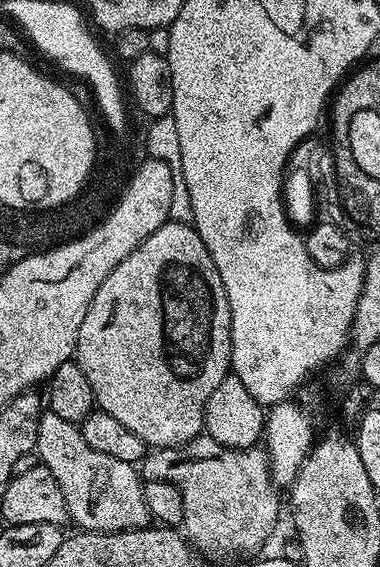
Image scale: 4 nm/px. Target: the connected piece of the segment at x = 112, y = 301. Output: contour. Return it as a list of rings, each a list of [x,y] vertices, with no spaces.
[[[169,222],[164,224],[150,238],[146,238],[133,250],[110,274],[106,274],[106,282],[98,286],[98,294],[90,302],[86,310],[86,318],[82,318],[82,330],[78,330],[78,342],[74,353],[76,365],[86,374],[90,382],[90,390],[94,390],[96,408],[99,411],[110,414],[122,426],[126,426],[149,449],[173,448],[179,444],[190,442],[196,436],[204,432],[204,411],[206,402],[210,402],[210,394],[218,390],[218,382],[230,375],[232,366],[232,315],[226,298],[226,290],[222,286],[222,277],[218,275],[218,266],[214,266],[214,258],[210,258],[210,250],[202,242],[202,238],[196,233],[191,223],[178,224]]]

